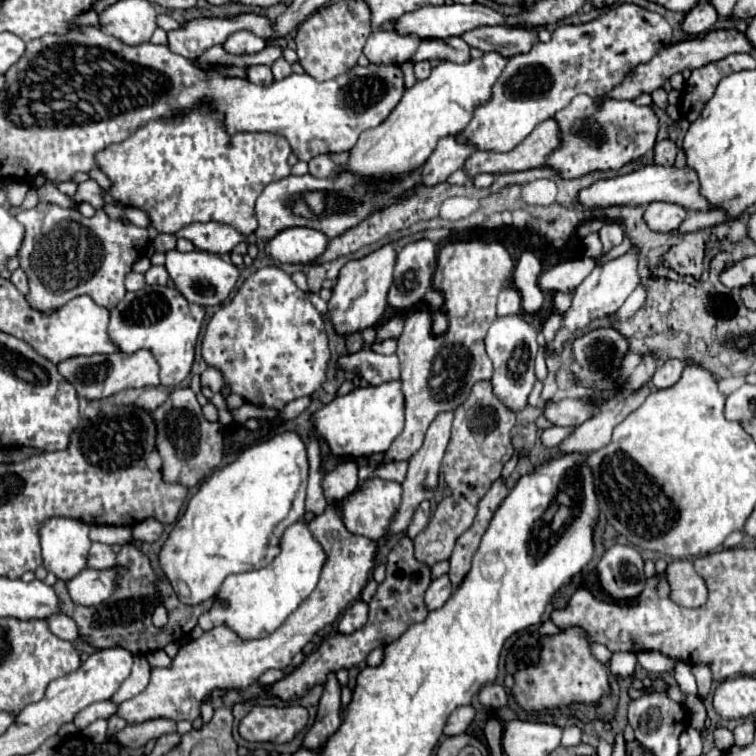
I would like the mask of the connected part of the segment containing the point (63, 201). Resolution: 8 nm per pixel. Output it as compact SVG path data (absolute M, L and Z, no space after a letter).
M47 184L47 186L39 188L37 192L39 192L39 200L53 202L53 204L61 204L61 206L65 206L65 208L73 208L73 204L71 204L69 196L61 194L61 192L59 192L55 186L51 186L51 184Z

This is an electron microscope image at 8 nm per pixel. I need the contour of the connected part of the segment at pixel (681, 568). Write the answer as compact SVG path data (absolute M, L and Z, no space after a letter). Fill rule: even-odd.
M689 560L671 562L667 566L667 580L671 586L671 600L681 606L701 606L709 596L705 580L697 574Z

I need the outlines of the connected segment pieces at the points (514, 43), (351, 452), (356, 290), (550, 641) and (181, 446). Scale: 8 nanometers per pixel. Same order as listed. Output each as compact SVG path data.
M481 26L465 32L461 38L469 46L479 48L481 52L495 50L501 52L503 56L515 56L521 52L529 52L535 34L517 28L505 28L505 26Z
M393 380L379 386L359 386L345 396L337 396L313 414L313 422L335 456L371 456L387 452L391 442L403 432L403 412L405 396L401 380Z
M385 244L379 250L347 262L337 278L333 294L329 298L329 314L339 334L359 332L373 326L387 308L387 292L393 284L393 268L397 264L397 250L393 244Z
M573 628L573 632L559 632L541 640L541 662L515 674L513 696L525 710L565 708L572 703L594 706L610 689L609 675L608 668L591 656L585 636Z
M175 388L153 418L157 420L157 452L165 464L165 482L179 482L187 488L195 486L221 464L223 434L219 422L209 422L191 388Z

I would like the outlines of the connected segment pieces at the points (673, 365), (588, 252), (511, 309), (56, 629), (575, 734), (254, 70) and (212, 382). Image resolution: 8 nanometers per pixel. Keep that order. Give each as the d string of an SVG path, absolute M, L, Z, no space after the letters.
M677 358L661 362L661 366L653 374L653 380L651 380L653 386L655 388L669 388L669 386L673 386L681 378L683 368L685 368L685 362L677 360Z
M591 232L583 238L583 244L585 244L585 256L589 258L595 258L601 254L601 240L599 240L599 234L597 232Z
M507 284L499 292L499 304L497 304L497 314L507 316L507 314L519 314L521 312L521 296L515 286Z
M61 614L61 616L53 616L53 620L47 620L51 632L67 642L75 642L79 638L79 630L77 630L77 624L73 618Z
M567 726L563 730L563 740L561 746L577 746L581 742L581 730L577 726Z
M251 66L251 68L247 68L247 78L249 78L249 82L259 84L259 86L271 86L275 82L269 66Z
M207 368L203 374L201 374L201 384L203 386L209 386L213 392L221 391L223 386L223 374L217 370L217 368Z

